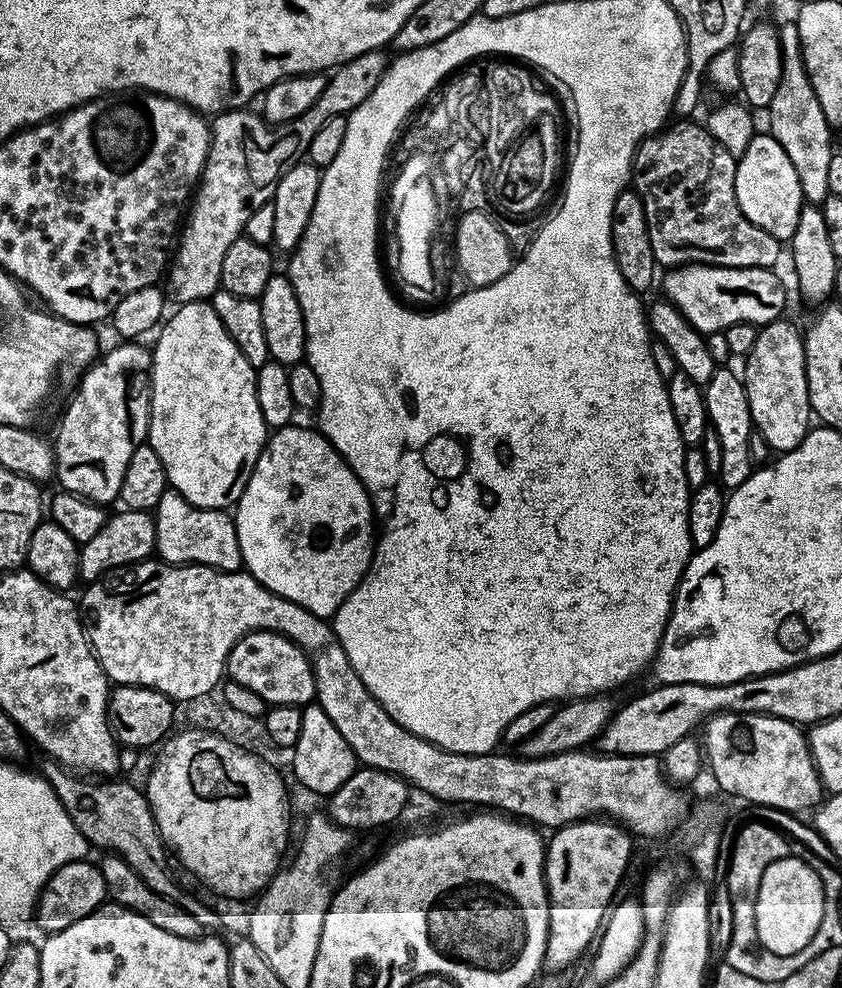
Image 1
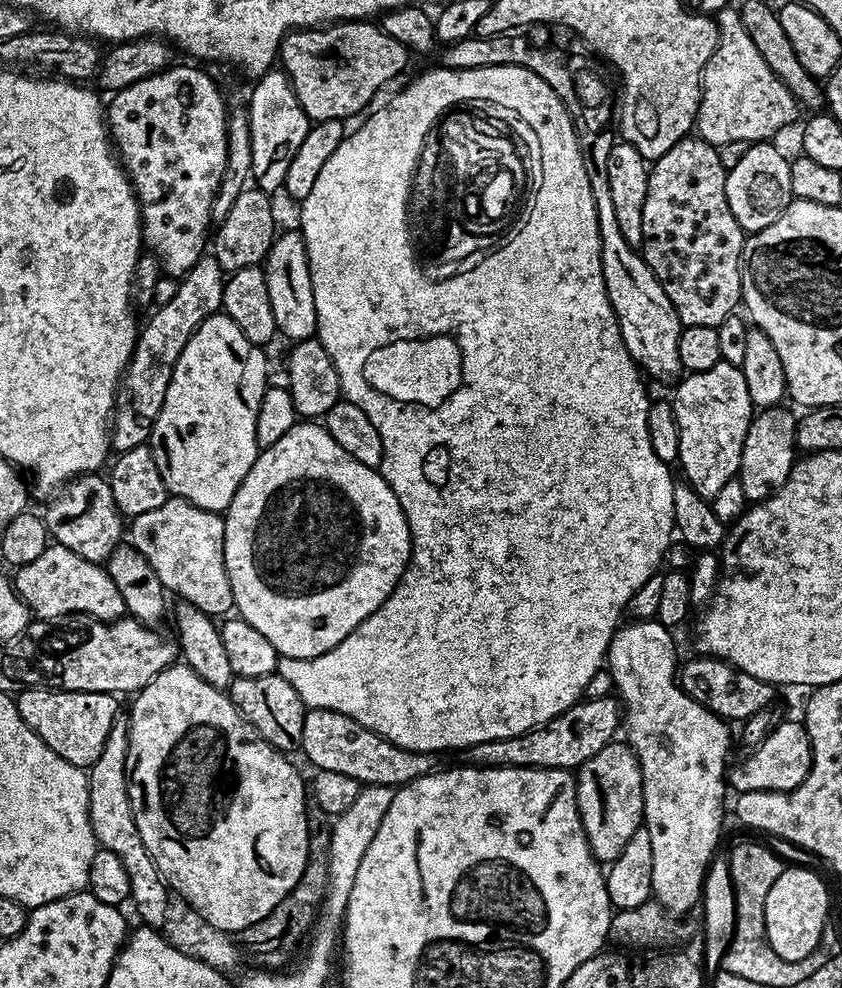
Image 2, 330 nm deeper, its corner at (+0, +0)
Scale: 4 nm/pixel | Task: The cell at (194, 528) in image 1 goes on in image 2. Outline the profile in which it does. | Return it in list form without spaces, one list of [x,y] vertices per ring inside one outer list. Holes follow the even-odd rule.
[[[170,498],[158,510],[138,514],[130,520],[130,543],[138,549],[142,558],[154,566],[154,574],[169,593],[172,592],[183,603],[193,604],[198,610],[213,618],[224,618],[233,611],[234,594],[230,590],[230,578],[224,561],[224,517],[219,512],[207,512],[194,506],[189,500]]]

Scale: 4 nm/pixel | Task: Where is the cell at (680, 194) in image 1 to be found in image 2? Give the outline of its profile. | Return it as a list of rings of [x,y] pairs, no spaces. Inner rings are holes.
[[[692,134],[670,146],[662,158],[654,161],[648,174],[646,202],[642,206],[642,255],[658,282],[662,282],[662,290],[666,290],[684,326],[716,328],[737,311],[742,300],[746,233],[734,214],[730,214],[730,202],[726,202],[727,177],[719,147]]]

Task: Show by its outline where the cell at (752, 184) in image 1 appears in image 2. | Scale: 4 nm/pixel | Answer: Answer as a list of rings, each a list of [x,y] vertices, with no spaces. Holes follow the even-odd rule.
[[[761,142],[749,146],[746,154],[742,154],[742,162],[727,169],[726,202],[730,202],[730,214],[734,214],[748,234],[770,226],[770,222],[778,219],[794,199],[790,190],[789,157],[784,157],[774,145],[772,142]]]

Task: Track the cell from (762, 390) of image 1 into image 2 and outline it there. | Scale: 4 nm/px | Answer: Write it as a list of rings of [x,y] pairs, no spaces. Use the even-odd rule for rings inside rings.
[[[784,406],[765,408],[753,415],[752,425],[748,427],[746,434],[746,442],[742,450],[742,462],[738,473],[749,502],[759,502],[774,495],[790,478],[792,466],[798,459],[797,423],[798,416],[792,412],[787,412]]]

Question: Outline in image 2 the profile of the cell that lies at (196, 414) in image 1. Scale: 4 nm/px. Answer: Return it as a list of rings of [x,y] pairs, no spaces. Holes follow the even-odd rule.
[[[223,314],[202,321],[190,342],[186,342],[172,371],[170,386],[150,437],[154,462],[158,462],[158,470],[173,497],[189,500],[207,512],[223,513],[230,506],[238,486],[246,478],[250,466],[254,466],[258,455],[258,406],[269,383],[268,360],[260,352],[263,351],[251,344],[236,323]]]

